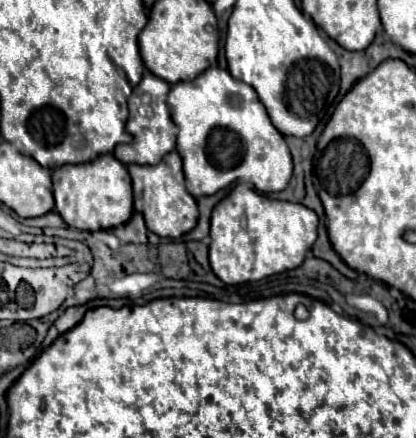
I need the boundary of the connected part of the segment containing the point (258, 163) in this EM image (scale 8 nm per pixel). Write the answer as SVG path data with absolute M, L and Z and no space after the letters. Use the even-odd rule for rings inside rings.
M207 68L199 78L191 82L177 82L171 86L169 92L169 106L173 122L179 126L177 134L177 150L183 158L183 172L185 172L185 186L191 196L209 196L217 190L233 184L245 182L255 186L259 192L279 192L287 186L293 174L293 162L285 138L277 132L271 124L265 106L257 98L255 90L235 78L227 70L221 68ZM237 94L241 98L241 106L231 106L229 96Z

